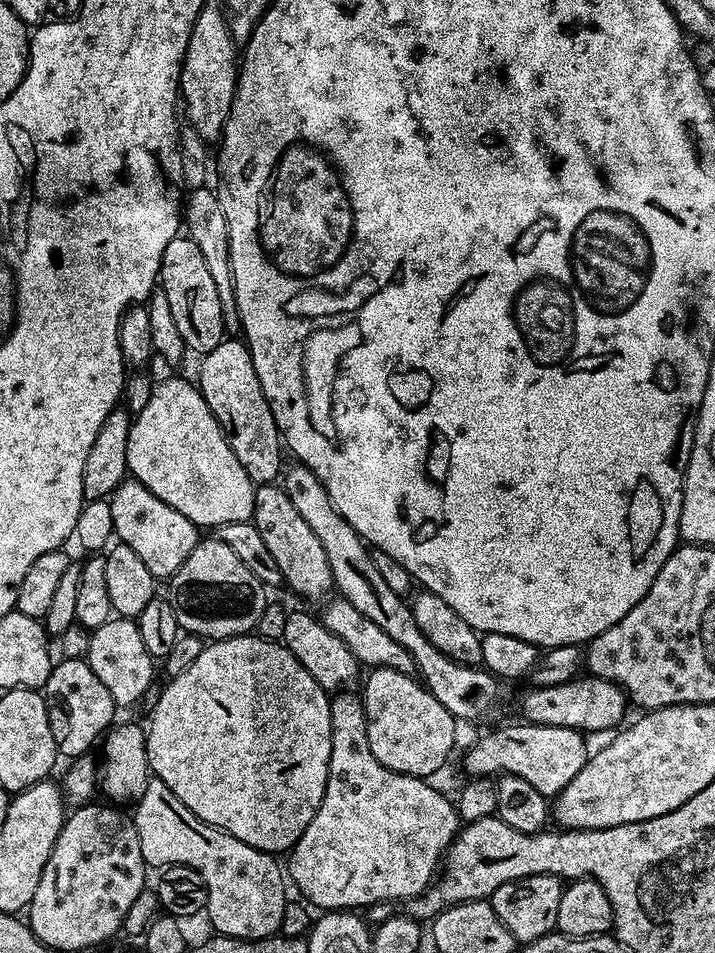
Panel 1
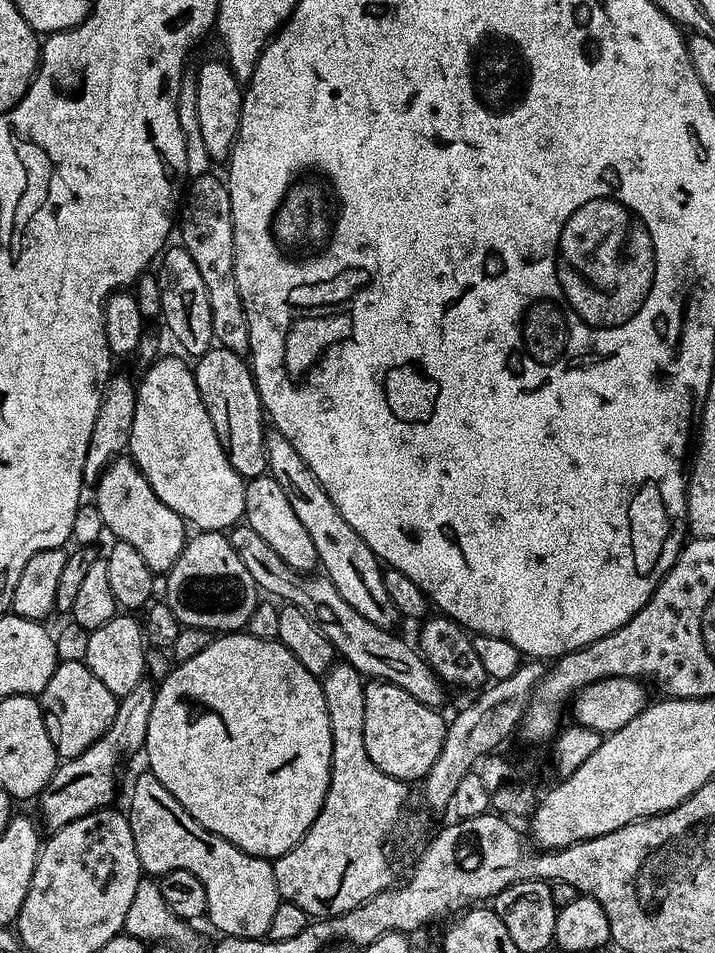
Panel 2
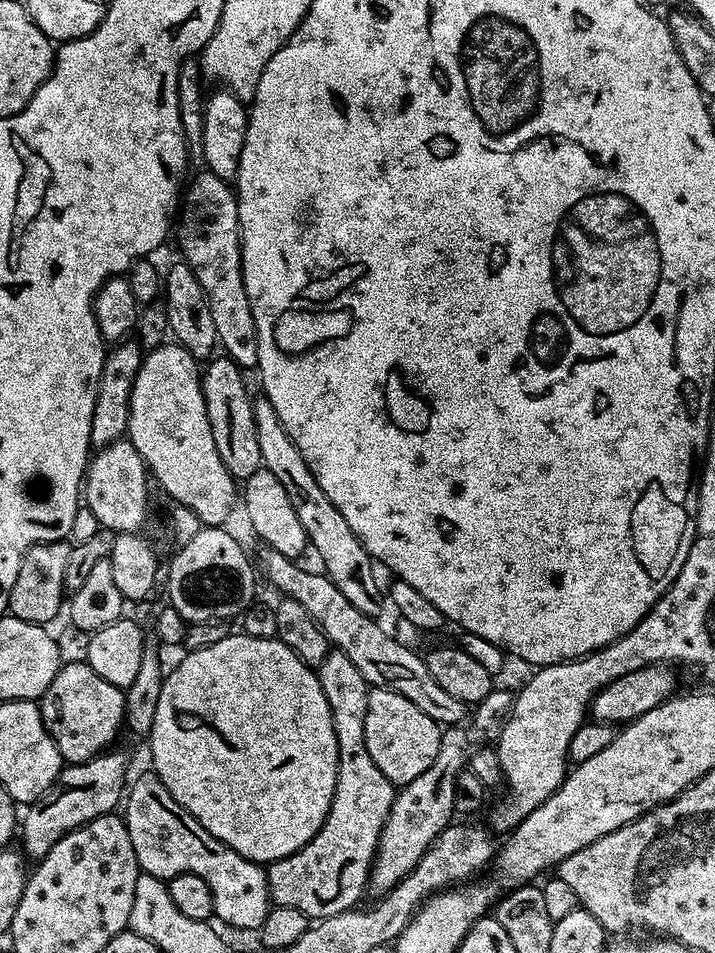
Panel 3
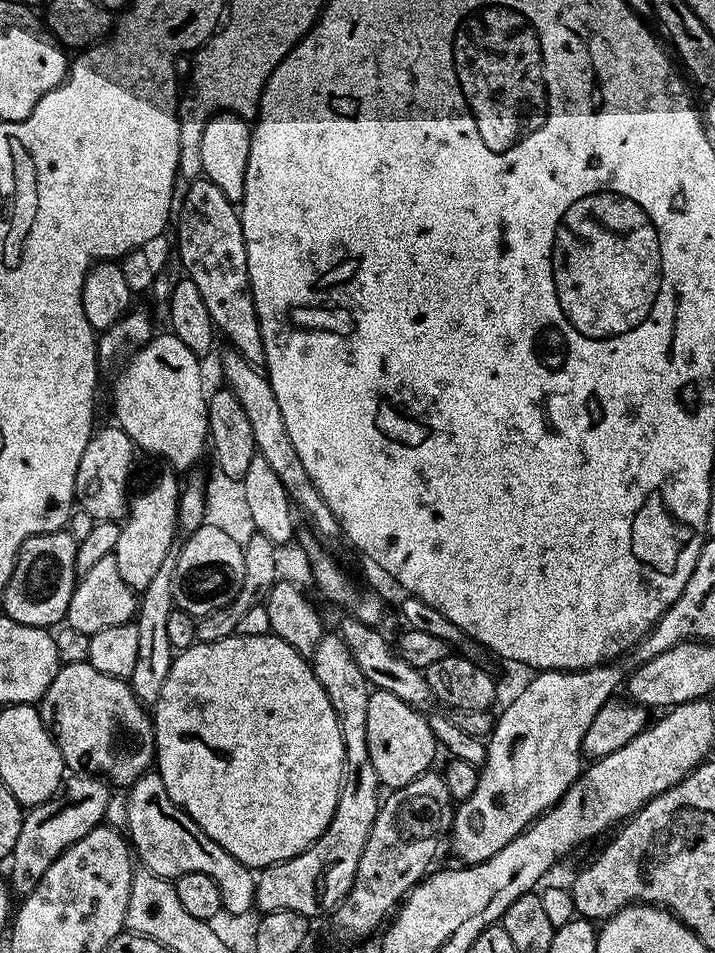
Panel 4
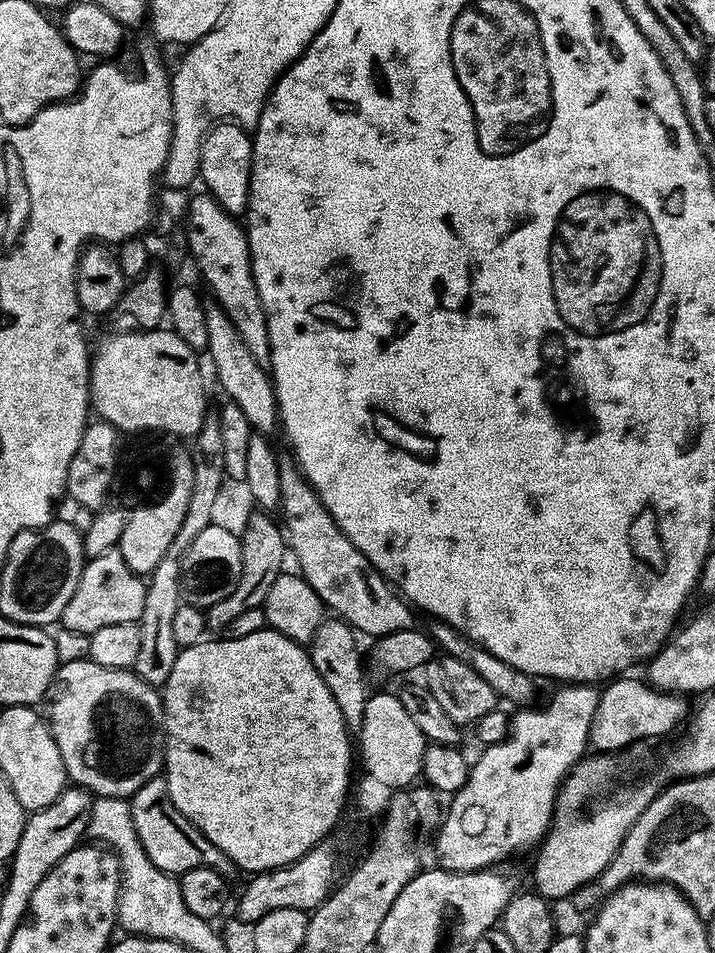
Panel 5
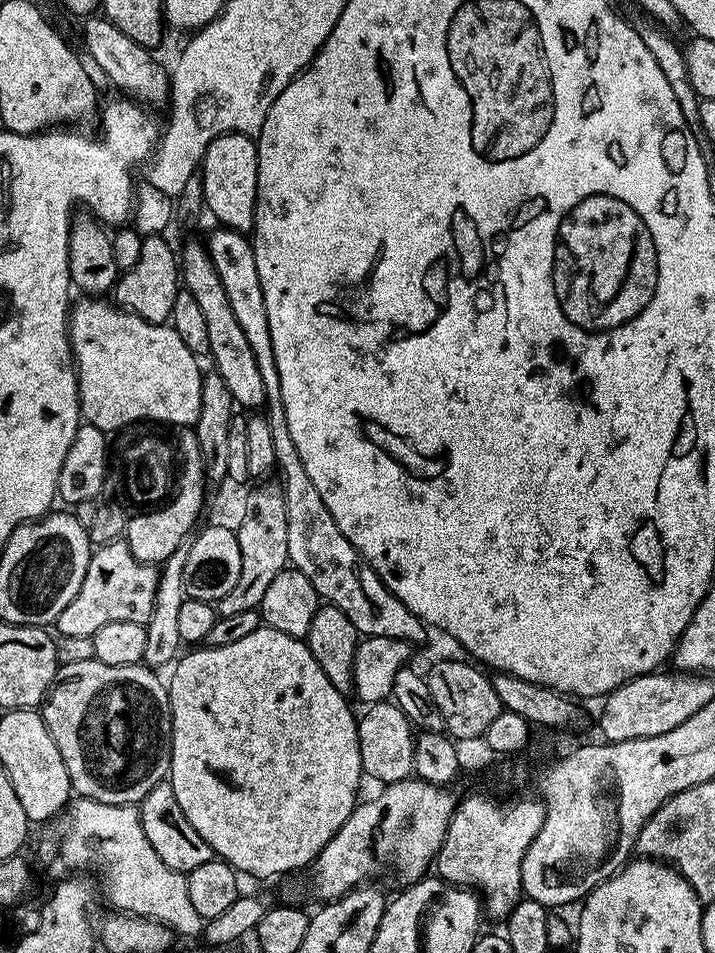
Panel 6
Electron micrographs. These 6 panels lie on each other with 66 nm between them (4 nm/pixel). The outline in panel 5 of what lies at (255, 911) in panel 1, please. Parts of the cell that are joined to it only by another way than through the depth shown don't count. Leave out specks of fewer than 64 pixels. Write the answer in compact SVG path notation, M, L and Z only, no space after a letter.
M163 775L156 776L150 782L146 782L130 798L132 805L132 817L134 818L134 830L138 830L138 838L142 842L142 850L146 850L150 862L158 866L158 870L179 874L186 870L195 868L217 868L222 873L227 873L230 868L230 861L170 802L170 790L168 783L164 780Z

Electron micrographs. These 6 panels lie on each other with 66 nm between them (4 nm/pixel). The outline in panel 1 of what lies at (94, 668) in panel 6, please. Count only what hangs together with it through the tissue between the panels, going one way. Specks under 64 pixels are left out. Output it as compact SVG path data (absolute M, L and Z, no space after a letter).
M61 659L45 682L42 695L48 707L50 730L54 734L57 753L61 757L75 758L85 755L92 743L99 741L117 719L118 706L110 698L110 690L98 682L98 674L90 670L87 659Z

